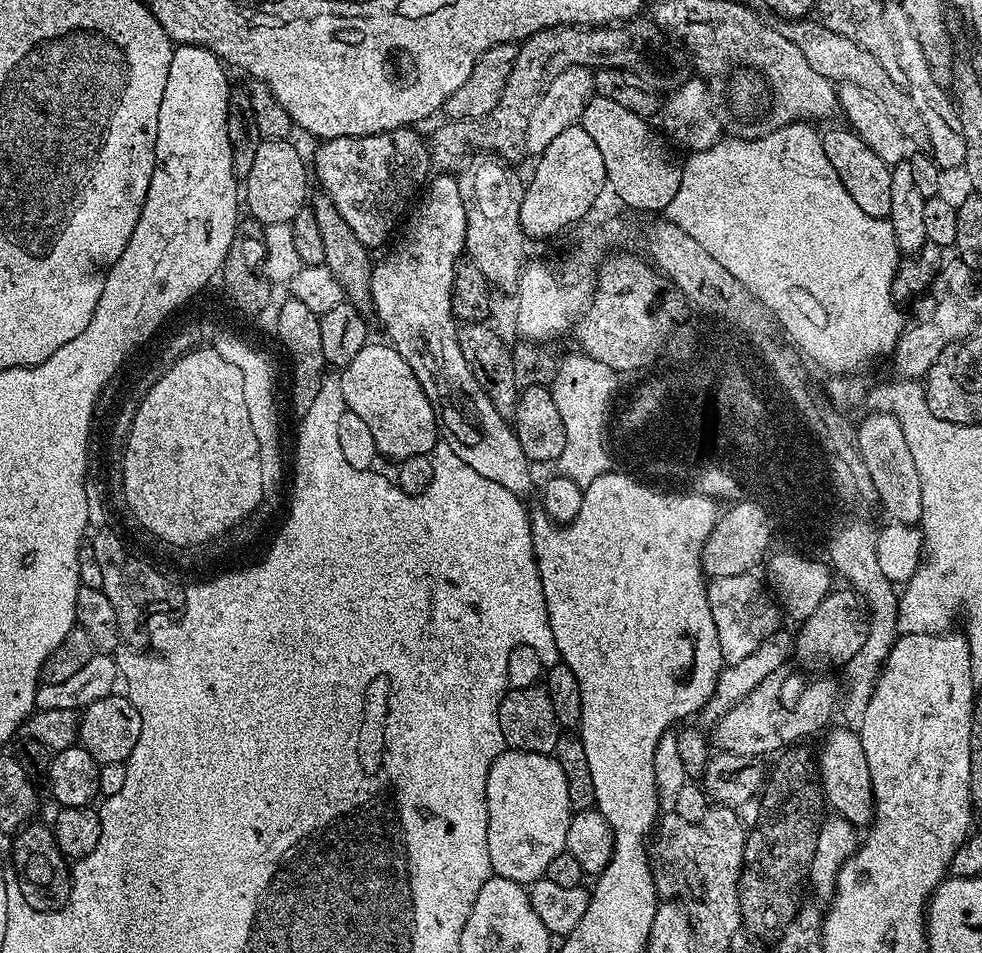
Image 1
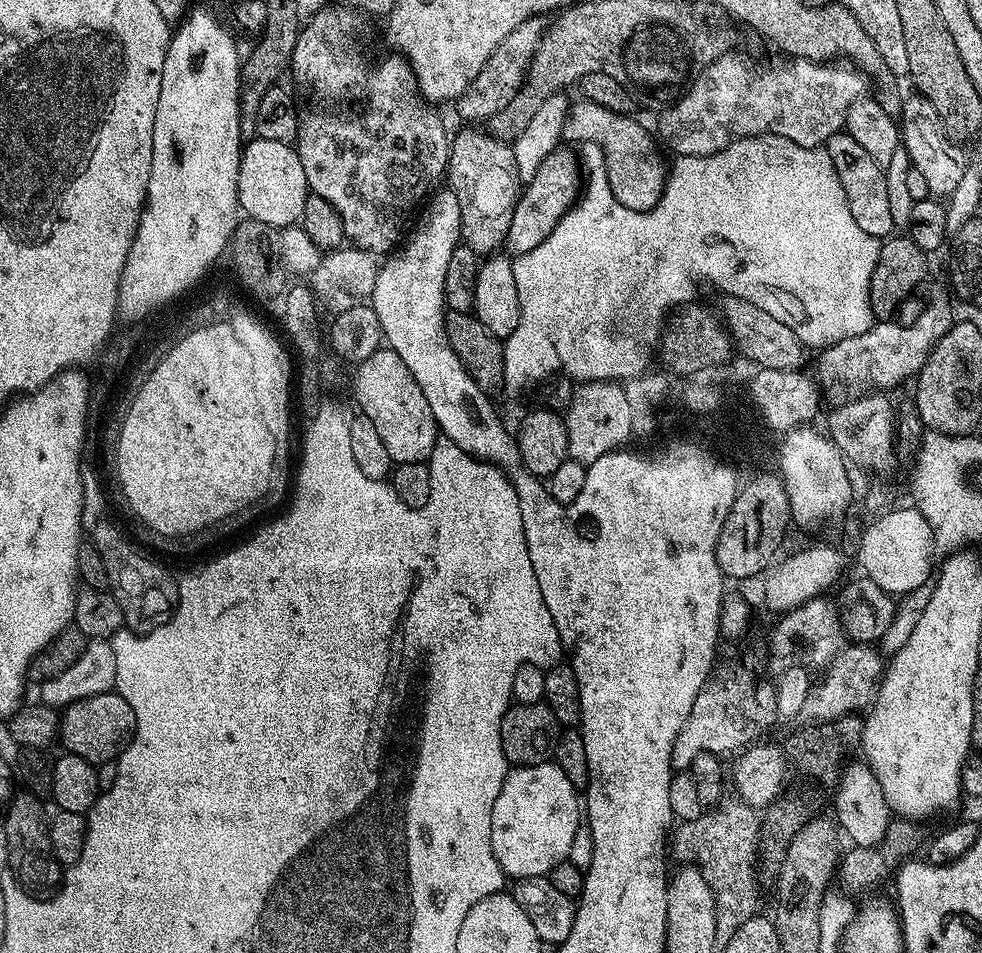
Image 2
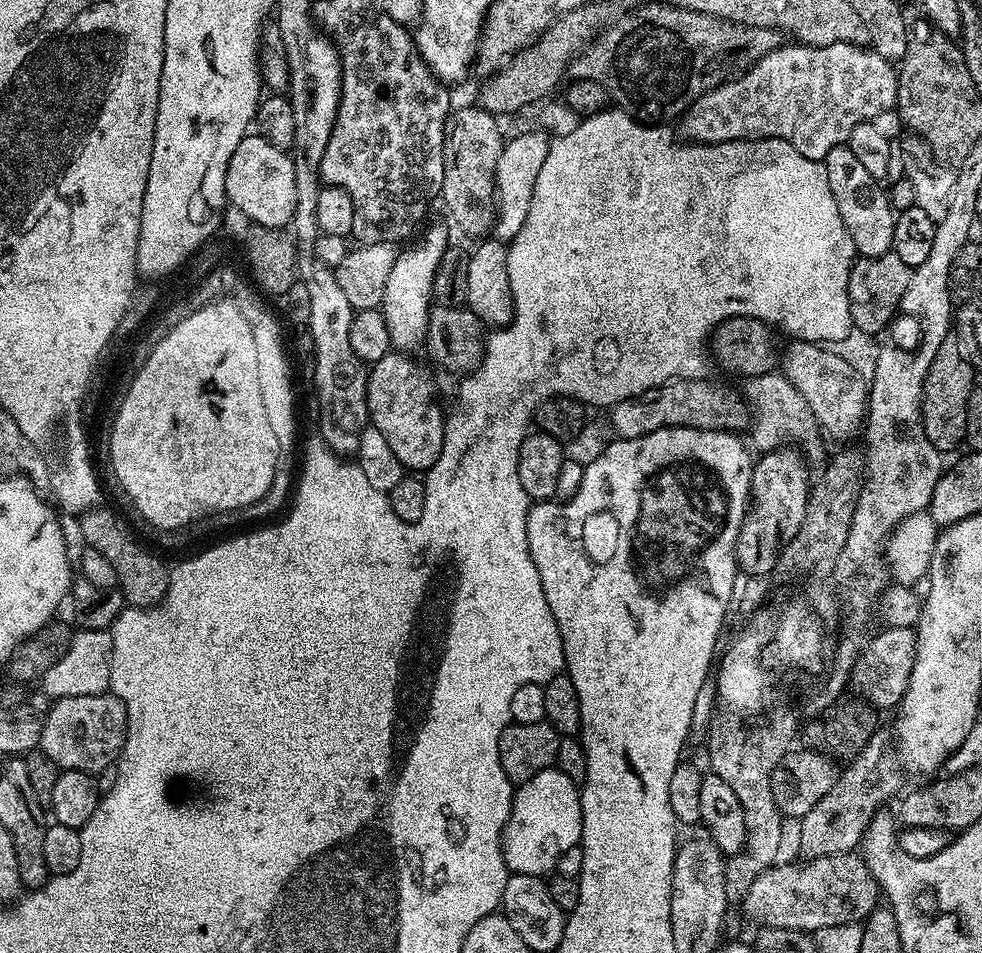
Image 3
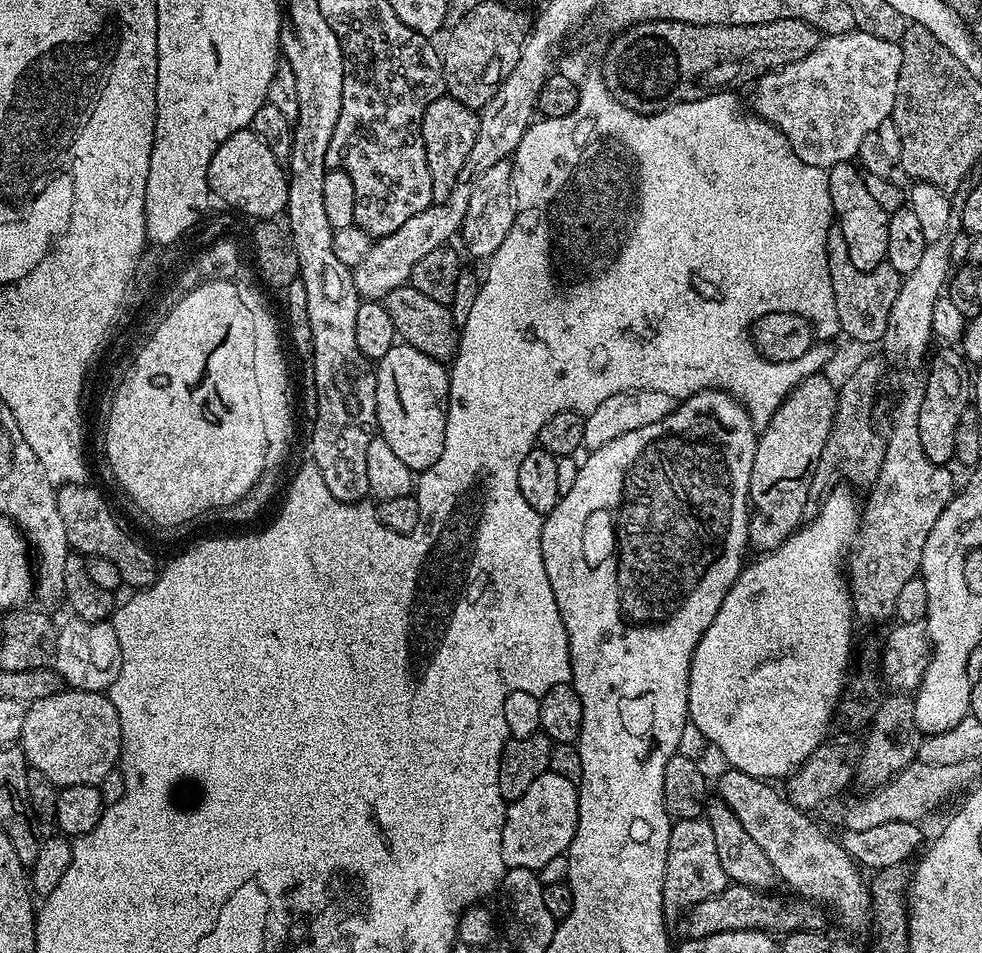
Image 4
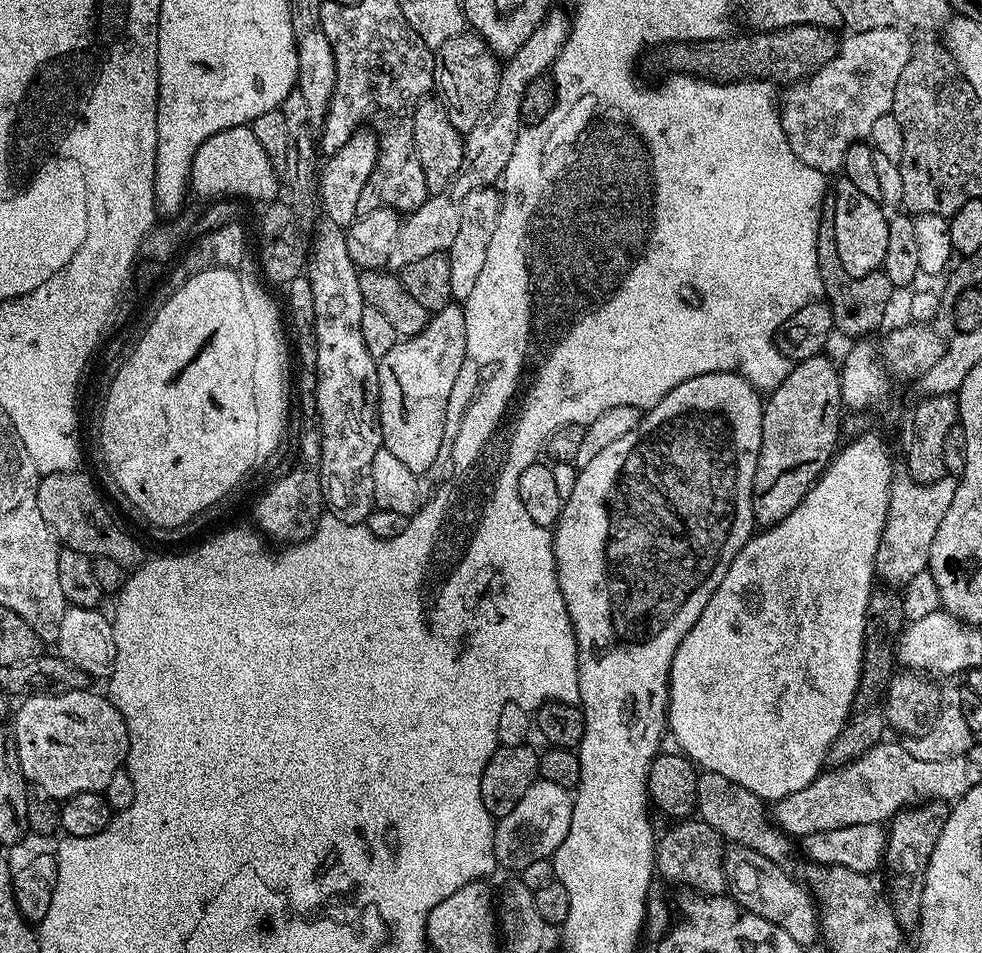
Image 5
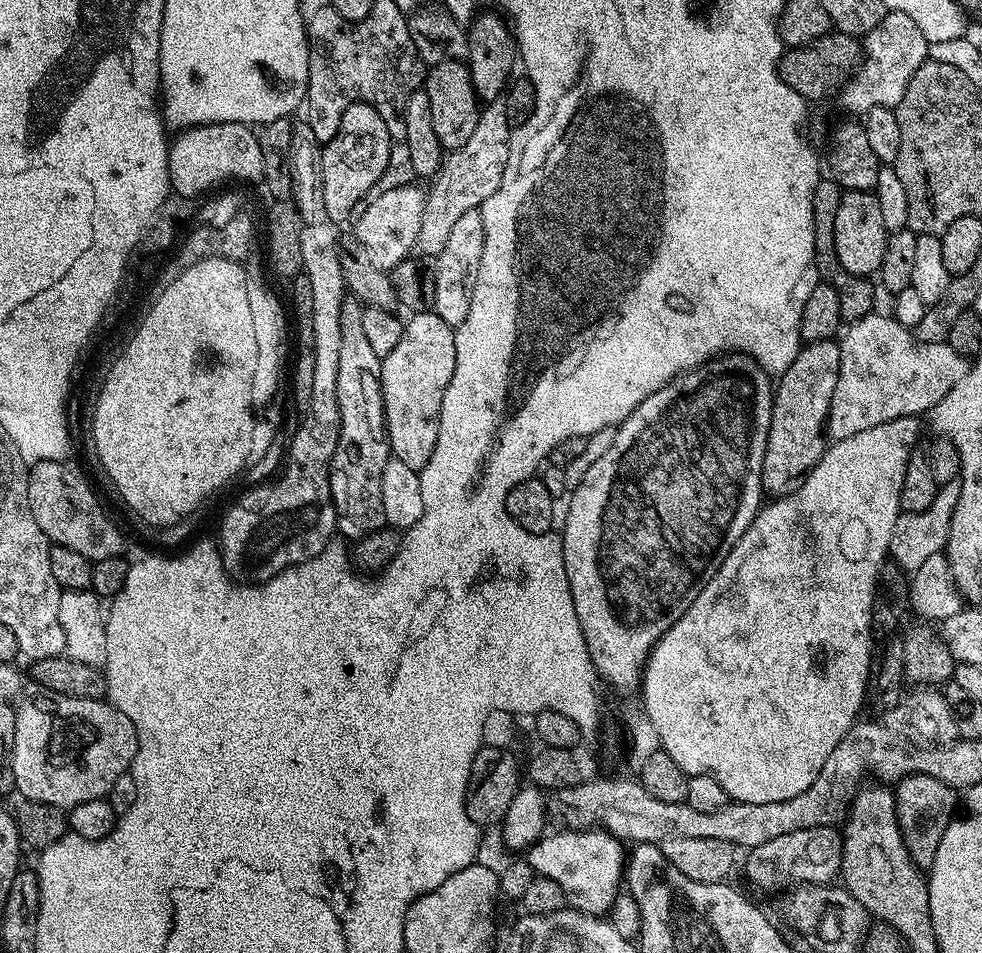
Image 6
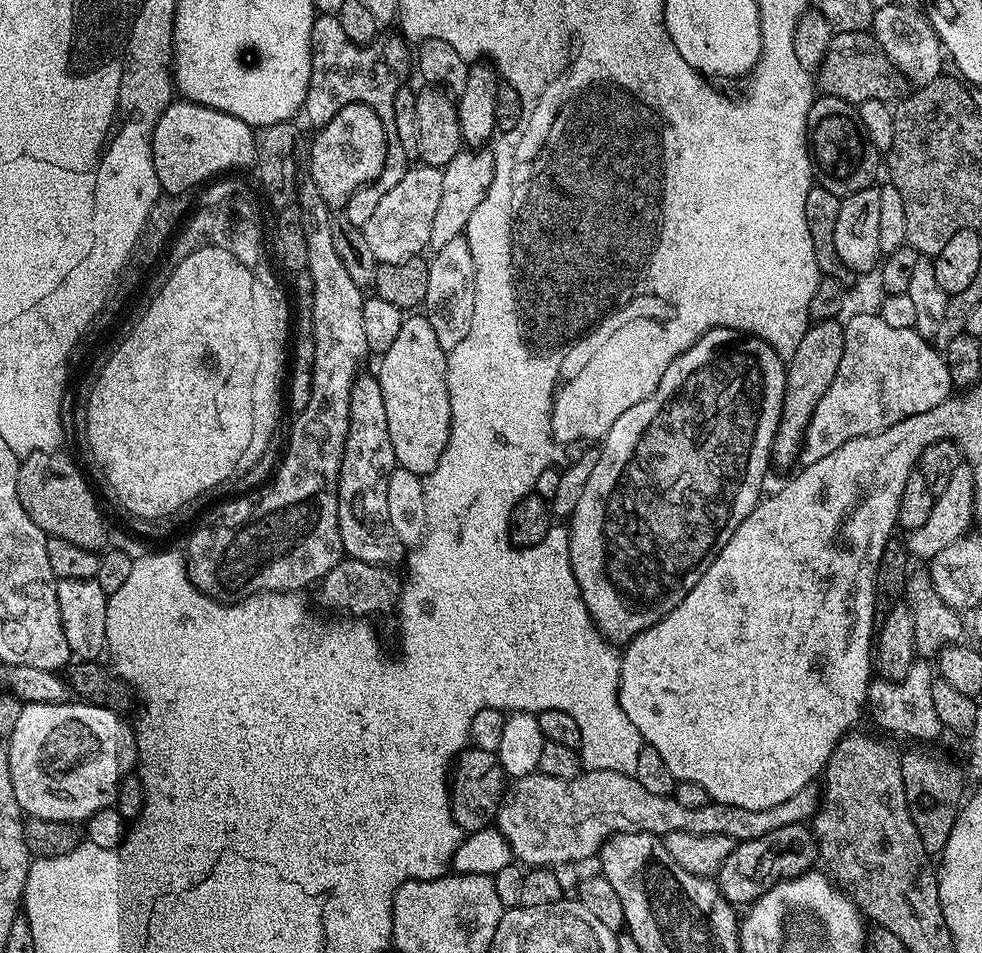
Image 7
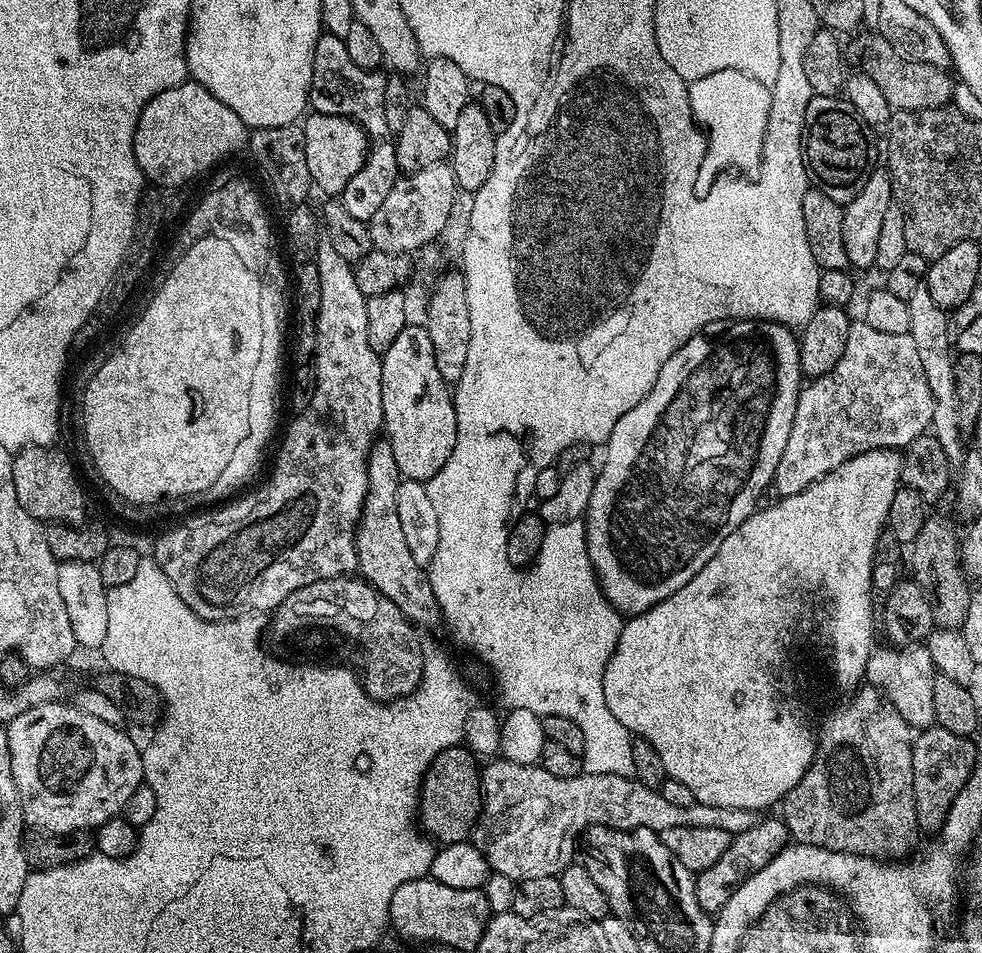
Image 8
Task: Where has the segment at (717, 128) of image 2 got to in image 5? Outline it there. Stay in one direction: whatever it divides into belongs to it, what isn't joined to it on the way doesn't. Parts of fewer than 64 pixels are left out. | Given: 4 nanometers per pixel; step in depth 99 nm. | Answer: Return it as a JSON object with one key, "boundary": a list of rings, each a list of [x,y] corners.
{"boundary":[[[900,26],[852,32],[839,41],[834,58],[822,66],[807,80],[797,80],[787,85],[785,94],[779,101],[782,130],[790,142],[790,150],[798,154],[806,166],[814,166],[814,170],[825,174],[839,173],[846,158],[846,152],[855,144],[868,140],[870,126],[874,126],[877,118],[891,112],[894,102],[894,86],[898,86],[898,78],[902,78],[902,70],[906,62],[910,62],[910,54],[914,47],[911,40]]]}

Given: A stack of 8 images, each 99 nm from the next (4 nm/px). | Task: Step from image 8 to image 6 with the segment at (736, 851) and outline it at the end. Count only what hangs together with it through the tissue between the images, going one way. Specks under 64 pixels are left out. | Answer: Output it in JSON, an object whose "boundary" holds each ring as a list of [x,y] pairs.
{"boundary":[[[833,826],[794,830],[794,834],[770,838],[770,842],[751,849],[742,860],[744,876],[760,892],[776,892],[779,888],[791,890],[802,884],[831,885],[835,881],[832,879],[840,876],[843,845],[841,833]]]}

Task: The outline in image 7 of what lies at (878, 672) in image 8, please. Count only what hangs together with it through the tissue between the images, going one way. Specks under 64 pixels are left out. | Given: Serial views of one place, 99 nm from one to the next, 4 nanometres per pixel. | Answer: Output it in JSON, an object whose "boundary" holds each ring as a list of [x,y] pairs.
{"boundary":[[[917,662],[898,682],[883,678],[873,679],[868,687],[867,711],[872,711],[872,720],[888,732],[897,732],[900,736],[909,736],[912,740],[932,740],[945,731],[942,722],[934,710],[932,681],[934,672],[927,668],[927,663]]]}

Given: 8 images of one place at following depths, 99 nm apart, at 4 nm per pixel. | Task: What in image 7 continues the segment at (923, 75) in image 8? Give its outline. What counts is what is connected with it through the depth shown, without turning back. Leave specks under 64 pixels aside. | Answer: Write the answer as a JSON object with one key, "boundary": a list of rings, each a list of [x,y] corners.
{"boundary":[[[868,30],[836,32],[826,50],[826,58],[815,73],[814,80],[823,95],[837,96],[855,106],[867,100],[892,102],[903,97],[906,92],[903,74],[892,65],[890,58],[880,49],[875,35]]]}

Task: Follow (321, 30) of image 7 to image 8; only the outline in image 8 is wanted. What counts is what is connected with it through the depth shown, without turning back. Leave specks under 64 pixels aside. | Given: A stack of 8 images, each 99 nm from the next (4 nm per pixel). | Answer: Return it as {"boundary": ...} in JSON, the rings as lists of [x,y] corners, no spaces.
{"boundary":[[[321,34],[314,46],[312,81],[308,91],[309,105],[318,112],[350,116],[368,133],[370,147],[366,162],[362,170],[358,170],[358,174],[354,174],[354,178],[346,182],[346,190],[342,190],[338,197],[342,206],[346,206],[346,211],[365,222],[372,220],[374,214],[378,214],[386,194],[390,194],[401,175],[396,157],[396,138],[386,122],[384,109],[384,91],[387,90],[390,80],[382,73],[380,70],[358,66],[354,58],[346,54],[346,46],[339,36]]]}

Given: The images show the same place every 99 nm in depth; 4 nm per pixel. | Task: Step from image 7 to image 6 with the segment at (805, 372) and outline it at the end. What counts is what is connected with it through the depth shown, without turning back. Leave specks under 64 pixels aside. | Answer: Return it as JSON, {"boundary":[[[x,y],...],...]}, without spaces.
{"boundary":[[[831,339],[805,343],[798,358],[790,362],[785,372],[779,373],[774,384],[770,430],[760,475],[760,487],[767,495],[769,492],[769,497],[792,496],[824,457],[830,402],[834,398],[834,386],[838,386],[839,369],[840,345]]]}

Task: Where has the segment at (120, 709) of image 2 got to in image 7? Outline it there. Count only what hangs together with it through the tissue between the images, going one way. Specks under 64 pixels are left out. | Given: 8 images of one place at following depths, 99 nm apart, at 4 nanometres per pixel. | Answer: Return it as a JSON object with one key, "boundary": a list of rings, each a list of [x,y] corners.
{"boundary":[[[69,702],[66,704],[25,704],[18,722],[14,722],[12,735],[7,737],[8,765],[10,766],[10,782],[14,786],[14,798],[18,798],[18,806],[25,817],[33,820],[49,820],[50,822],[87,822],[98,810],[111,808],[118,798],[118,786],[124,776],[129,775],[137,767],[136,733],[133,725],[127,724],[125,717],[111,708],[103,708],[97,704],[83,702]]]}

